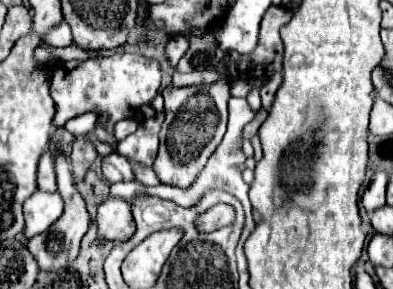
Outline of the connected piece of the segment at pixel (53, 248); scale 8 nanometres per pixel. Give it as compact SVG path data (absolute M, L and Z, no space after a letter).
M56 153L54 167L56 167L58 192L64 201L62 217L60 217L48 231L44 231L44 233L32 237L32 239L28 241L28 245L26 245L26 247L30 249L30 253L34 255L34 259L38 261L40 269L46 269L46 271L54 271L54 269L62 269L62 267L72 265L70 253L72 253L72 259L78 255L80 241L82 241L84 233L86 233L88 227L90 227L90 215L88 215L88 209L86 209L84 197L80 195L80 191L76 189L76 185L74 185L74 181L72 181L70 163L68 163L60 153Z

